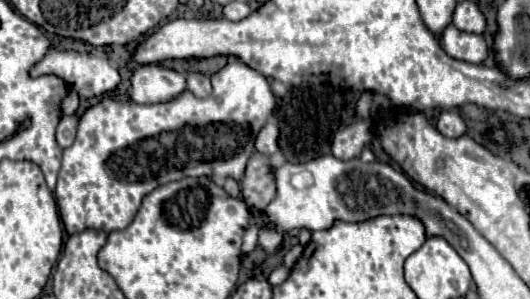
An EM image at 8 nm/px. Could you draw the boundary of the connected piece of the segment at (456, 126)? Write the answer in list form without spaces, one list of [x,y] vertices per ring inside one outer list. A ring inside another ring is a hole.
[[[442,111],[440,117],[438,117],[438,123],[436,123],[438,131],[444,135],[444,137],[462,137],[466,135],[466,123],[462,119],[462,115],[458,111]]]

